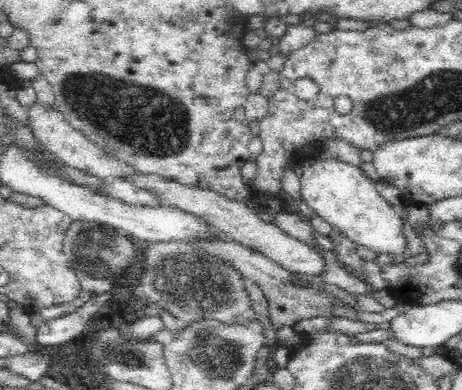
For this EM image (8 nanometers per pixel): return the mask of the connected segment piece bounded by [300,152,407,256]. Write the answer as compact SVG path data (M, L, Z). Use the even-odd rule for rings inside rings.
M330 152L318 160L301 164L301 193L305 202L316 215L335 226L356 245L366 246L376 254L400 255L407 240L403 233L403 219L398 209L388 204L377 191L374 181L358 166L342 162Z

